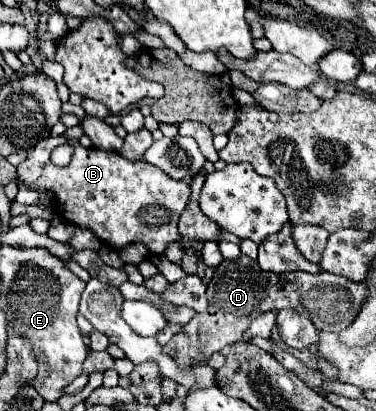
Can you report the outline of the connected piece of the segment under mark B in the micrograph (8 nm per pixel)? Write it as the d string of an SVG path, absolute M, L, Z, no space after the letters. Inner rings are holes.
M47 137L47 139L41 139L29 151L27 159L17 167L17 175L25 185L33 189L41 189L41 191L51 189L55 193L55 209L65 221L77 227L91 229L101 241L105 241L113 249L123 249L133 243L143 243L151 255L163 255L169 243L181 243L177 221L189 203L189 195L191 195L189 183L171 179L167 173L159 171L159 167L153 167L147 161L129 161L115 151L85 149L79 145L77 139L67 141L63 137ZM65 143L75 149L73 159L67 167L57 167L51 163L49 155L57 145L65 145Z

